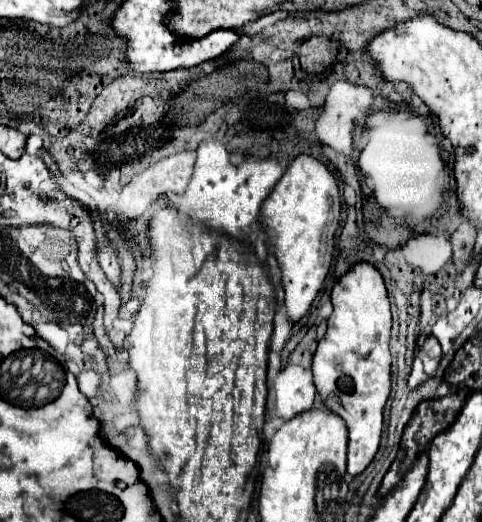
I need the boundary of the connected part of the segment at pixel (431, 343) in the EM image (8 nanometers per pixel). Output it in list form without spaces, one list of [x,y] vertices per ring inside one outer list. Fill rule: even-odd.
[[[429,335],[425,339],[425,343],[419,347],[419,357],[421,357],[423,365],[425,365],[425,373],[429,377],[433,377],[437,367],[439,367],[439,361],[441,361],[441,345],[433,335]]]

